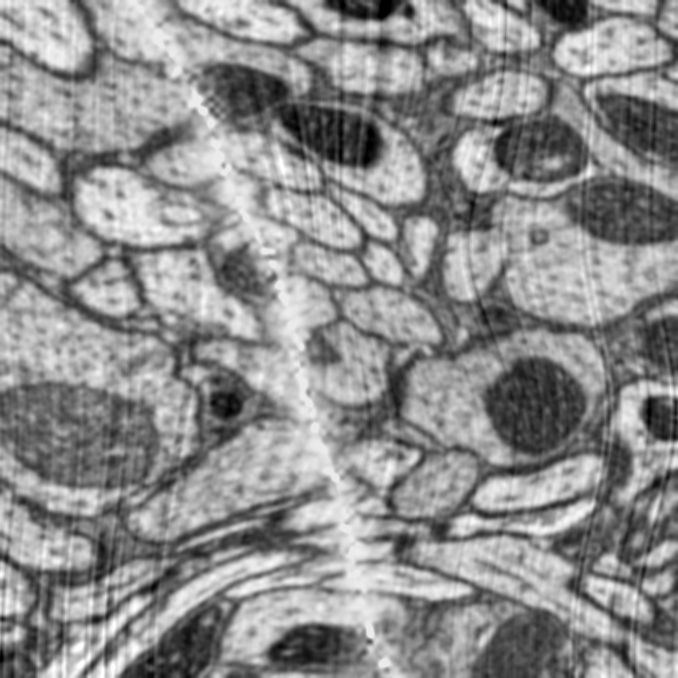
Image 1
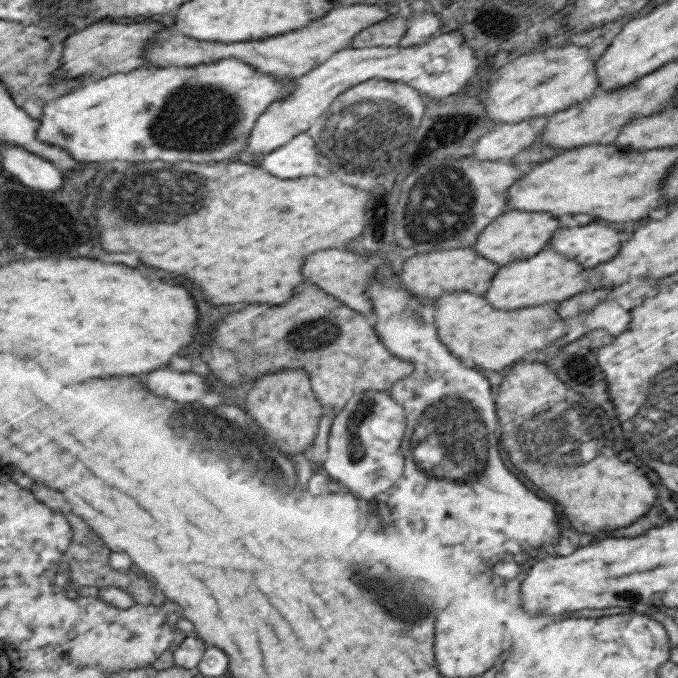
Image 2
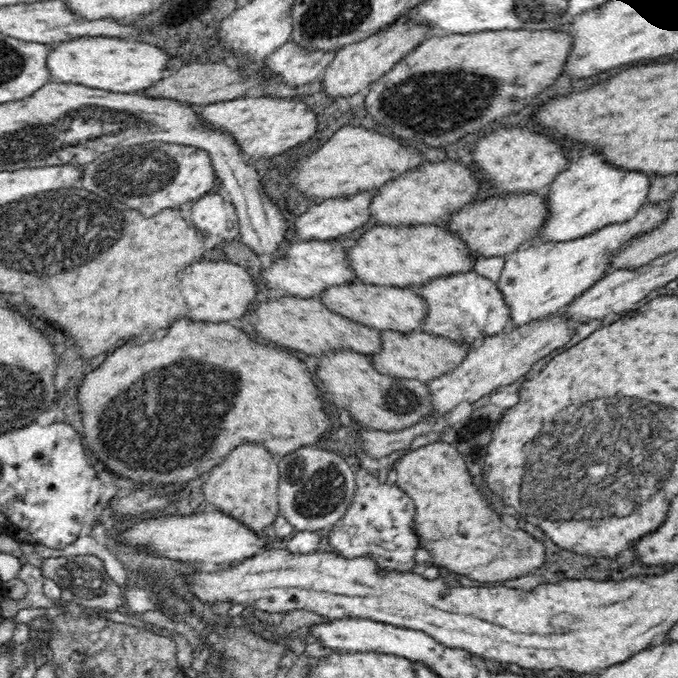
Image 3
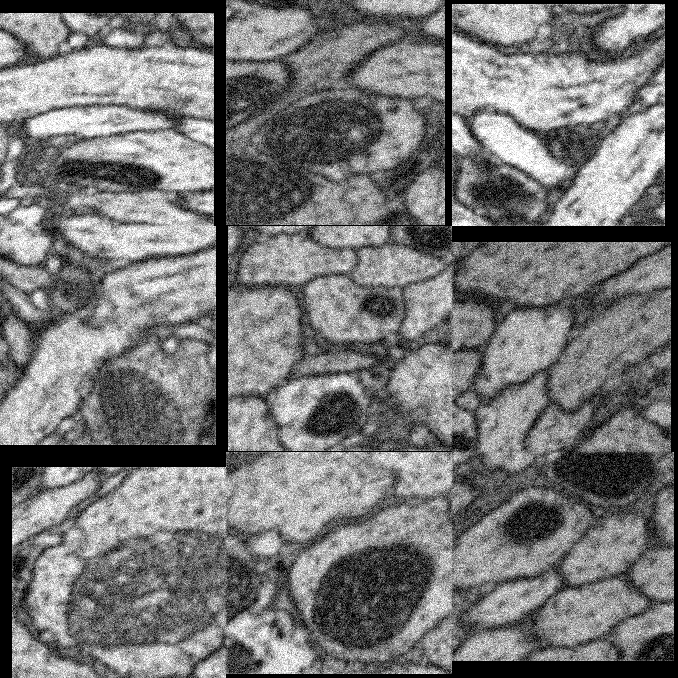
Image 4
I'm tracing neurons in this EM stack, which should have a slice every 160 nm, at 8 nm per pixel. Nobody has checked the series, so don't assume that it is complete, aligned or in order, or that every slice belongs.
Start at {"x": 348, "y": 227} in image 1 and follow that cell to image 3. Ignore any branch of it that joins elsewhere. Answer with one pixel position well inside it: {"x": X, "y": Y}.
{"x": 391, "y": 256}

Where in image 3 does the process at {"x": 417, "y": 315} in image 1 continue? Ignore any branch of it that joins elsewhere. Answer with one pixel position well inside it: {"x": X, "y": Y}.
{"x": 299, "y": 325}

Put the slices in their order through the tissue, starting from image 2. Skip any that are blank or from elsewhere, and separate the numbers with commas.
2, 3, 4, 1

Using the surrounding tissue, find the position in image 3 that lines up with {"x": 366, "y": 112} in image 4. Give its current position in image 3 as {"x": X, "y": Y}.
{"x": 162, "y": 158}

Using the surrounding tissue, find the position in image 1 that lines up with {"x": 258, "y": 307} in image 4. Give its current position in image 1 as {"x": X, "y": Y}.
{"x": 414, "y": 359}

